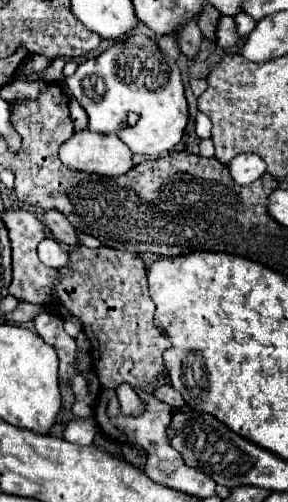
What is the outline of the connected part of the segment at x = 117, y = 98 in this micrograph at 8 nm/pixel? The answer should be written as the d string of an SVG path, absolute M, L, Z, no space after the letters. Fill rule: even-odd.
M129 35L99 57L83 61L65 81L89 115L89 131L119 135L135 155L161 155L173 149L189 123L179 67L147 35ZM129 111L139 115L135 125L123 125Z

